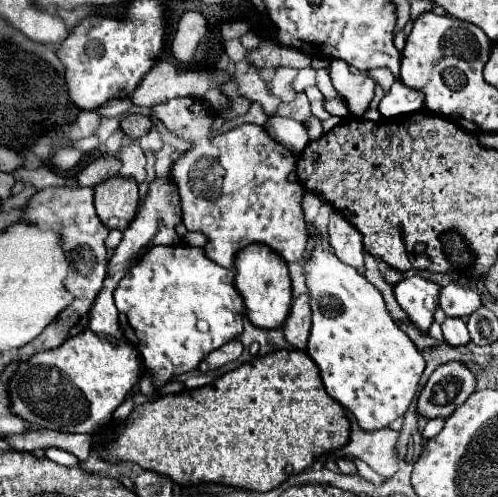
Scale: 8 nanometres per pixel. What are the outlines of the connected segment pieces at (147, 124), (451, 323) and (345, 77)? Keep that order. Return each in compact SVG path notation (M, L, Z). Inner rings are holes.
M126 115L120 121L120 129L130 139L140 139L152 129L152 119L148 115Z
M446 317L446 321L442 323L442 333L444 333L446 343L452 345L452 347L460 347L460 345L466 345L470 341L466 323L462 319Z
M330 59L328 71L334 89L346 97L350 113L360 117L372 101L376 83L366 73L352 75L348 63L342 59Z

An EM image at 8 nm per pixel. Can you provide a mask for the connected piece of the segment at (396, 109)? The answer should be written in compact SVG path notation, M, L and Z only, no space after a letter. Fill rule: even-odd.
M396 81L390 87L390 91L382 97L378 111L382 117L414 113L414 111L422 109L422 99L424 97L420 97L420 93L414 93L414 89L408 89L406 85L400 85L400 81Z

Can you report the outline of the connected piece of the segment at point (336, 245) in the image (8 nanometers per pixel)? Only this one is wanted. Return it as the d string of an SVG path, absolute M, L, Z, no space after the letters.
M332 209L330 223L328 223L328 235L332 249L338 253L338 259L342 263L348 263L362 271L364 257L362 257L362 235L344 219L344 215L338 209Z

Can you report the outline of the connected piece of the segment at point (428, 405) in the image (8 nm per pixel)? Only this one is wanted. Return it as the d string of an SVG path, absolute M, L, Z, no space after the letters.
M446 363L436 369L418 397L418 413L432 417L450 417L474 393L476 379L462 363Z

